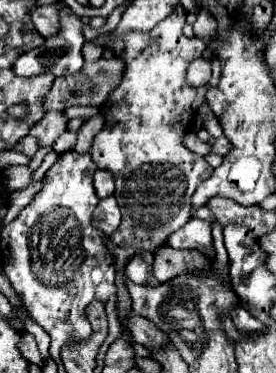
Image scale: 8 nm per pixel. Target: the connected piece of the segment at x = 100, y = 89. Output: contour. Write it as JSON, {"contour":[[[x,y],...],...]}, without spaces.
{"contour":[[[116,57],[84,63],[78,73],[56,77],[44,101],[44,109],[68,109],[72,105],[100,107],[108,99],[108,93],[120,83],[122,71],[124,63]]]}

